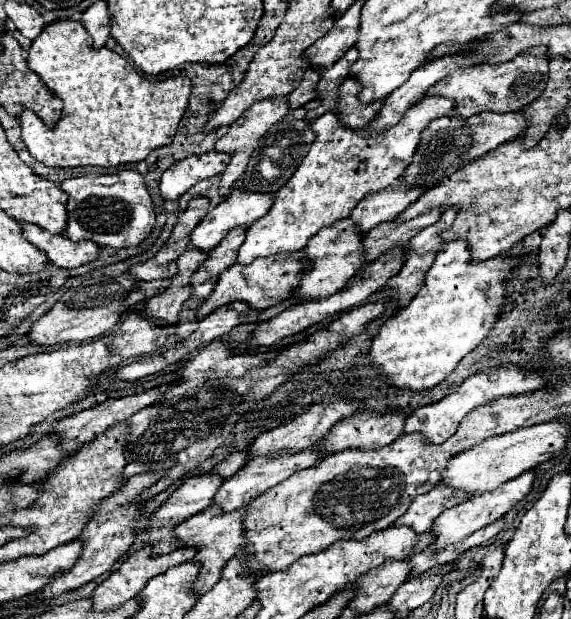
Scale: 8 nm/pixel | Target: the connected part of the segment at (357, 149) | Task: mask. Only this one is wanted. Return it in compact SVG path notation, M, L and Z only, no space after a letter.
M438 95L426 97L408 109L400 123L388 129L388 133L352 131L340 123L336 113L334 109L312 121L316 143L310 147L292 179L274 195L272 209L248 227L246 239L238 251L238 263L246 265L258 257L302 251L306 241L322 227L330 227L338 219L348 217L366 193L392 185L412 163L412 153L416 153L416 145L420 145L422 129L426 129L432 119L454 115L454 101Z

